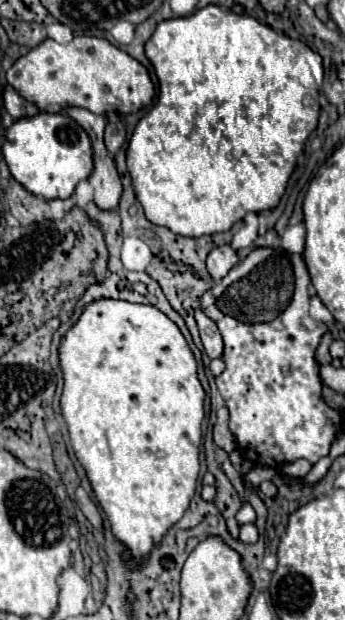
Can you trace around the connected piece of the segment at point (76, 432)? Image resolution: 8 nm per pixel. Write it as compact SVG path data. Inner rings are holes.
M100 300L100 302L86 306L86 310L80 316L80 320L76 322L76 326L72 326L72 330L66 332L66 336L60 344L60 366L64 372L64 392L62 392L62 402L60 402L62 414L68 424L72 448L74 448L80 464L86 468L94 496L98 498L100 506L104 508L114 536L128 546L130 554L148 556L152 544L158 542L168 532L168 528L182 518L182 514L188 508L190 498L194 496L194 490L196 490L196 480L198 480L198 470L200 470L198 444L200 444L200 436L202 436L200 426L202 426L202 418L204 418L204 406L202 406L204 390L202 390L198 374L196 374L196 360L194 360L184 336L180 334L178 326L172 320L168 320L156 306L130 304L130 302L122 302L122 300Z

